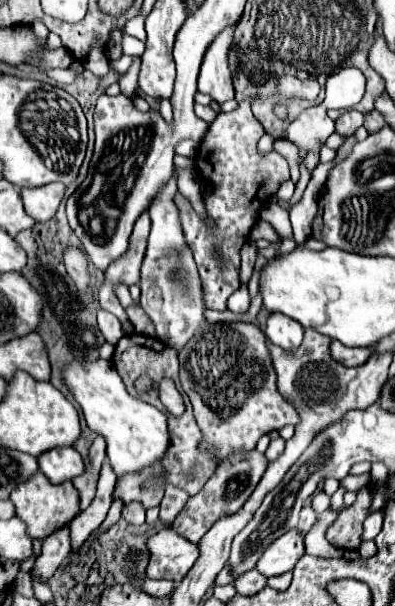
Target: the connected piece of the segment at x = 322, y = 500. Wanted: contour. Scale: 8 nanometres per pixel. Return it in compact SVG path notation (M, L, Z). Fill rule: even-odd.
M319 491L311 501L311 507L313 507L315 513L321 513L321 511L329 509L329 505L331 505L331 497L325 491Z

